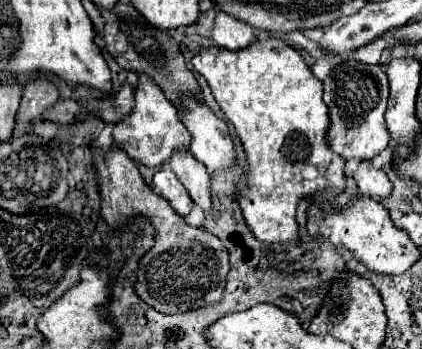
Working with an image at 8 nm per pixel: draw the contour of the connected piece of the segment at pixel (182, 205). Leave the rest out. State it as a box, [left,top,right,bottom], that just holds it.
[152,168,192,216]

